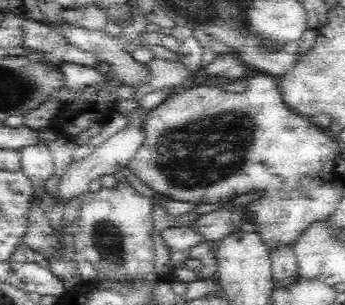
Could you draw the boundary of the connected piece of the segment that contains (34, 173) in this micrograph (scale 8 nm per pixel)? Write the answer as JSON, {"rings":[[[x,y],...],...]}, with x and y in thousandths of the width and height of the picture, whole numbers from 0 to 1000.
{"rings":[[[136,475],[72,479],[55,492],[61,561],[104,607],[128,613],[133,590],[157,570],[157,528]]]}

